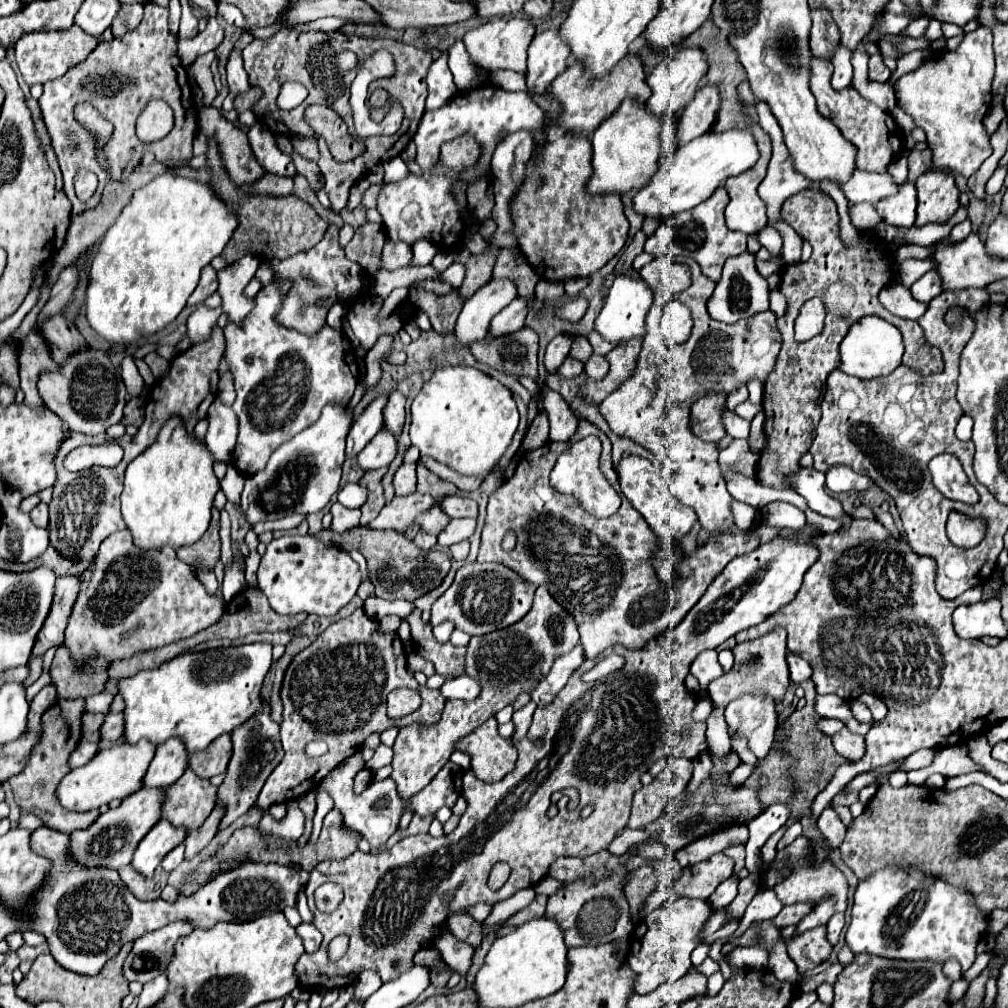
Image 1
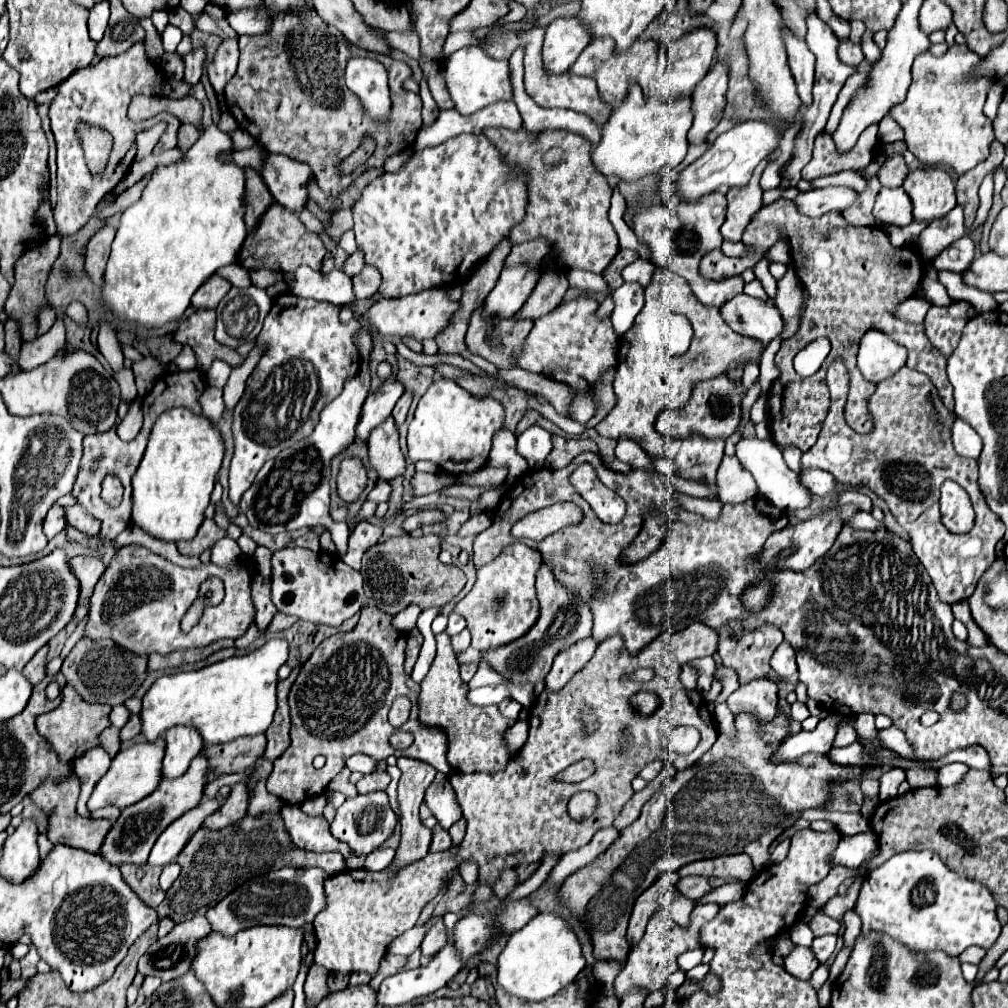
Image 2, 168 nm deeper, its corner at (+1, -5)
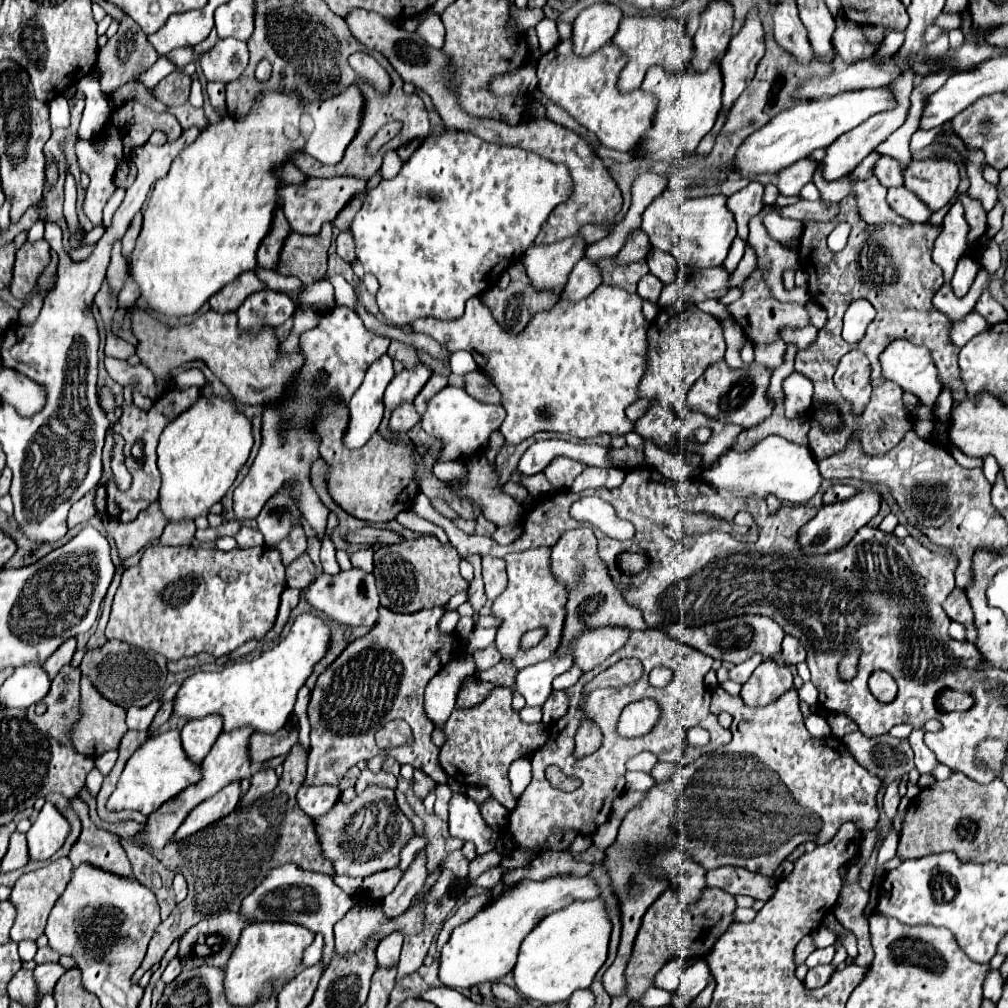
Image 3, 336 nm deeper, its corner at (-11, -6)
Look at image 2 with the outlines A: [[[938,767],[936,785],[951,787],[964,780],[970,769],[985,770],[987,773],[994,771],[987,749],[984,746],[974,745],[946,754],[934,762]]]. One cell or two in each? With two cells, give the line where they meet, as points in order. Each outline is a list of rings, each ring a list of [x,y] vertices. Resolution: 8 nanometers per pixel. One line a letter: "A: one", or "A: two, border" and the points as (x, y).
A: two, border (939, 768), (943, 764), (954, 761), (963, 762), (970, 768)

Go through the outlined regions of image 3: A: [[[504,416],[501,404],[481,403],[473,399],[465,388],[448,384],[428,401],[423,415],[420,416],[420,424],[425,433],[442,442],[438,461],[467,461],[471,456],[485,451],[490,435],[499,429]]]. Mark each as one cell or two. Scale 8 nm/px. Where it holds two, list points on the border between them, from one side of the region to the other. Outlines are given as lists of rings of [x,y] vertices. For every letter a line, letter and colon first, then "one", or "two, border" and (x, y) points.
A: one

